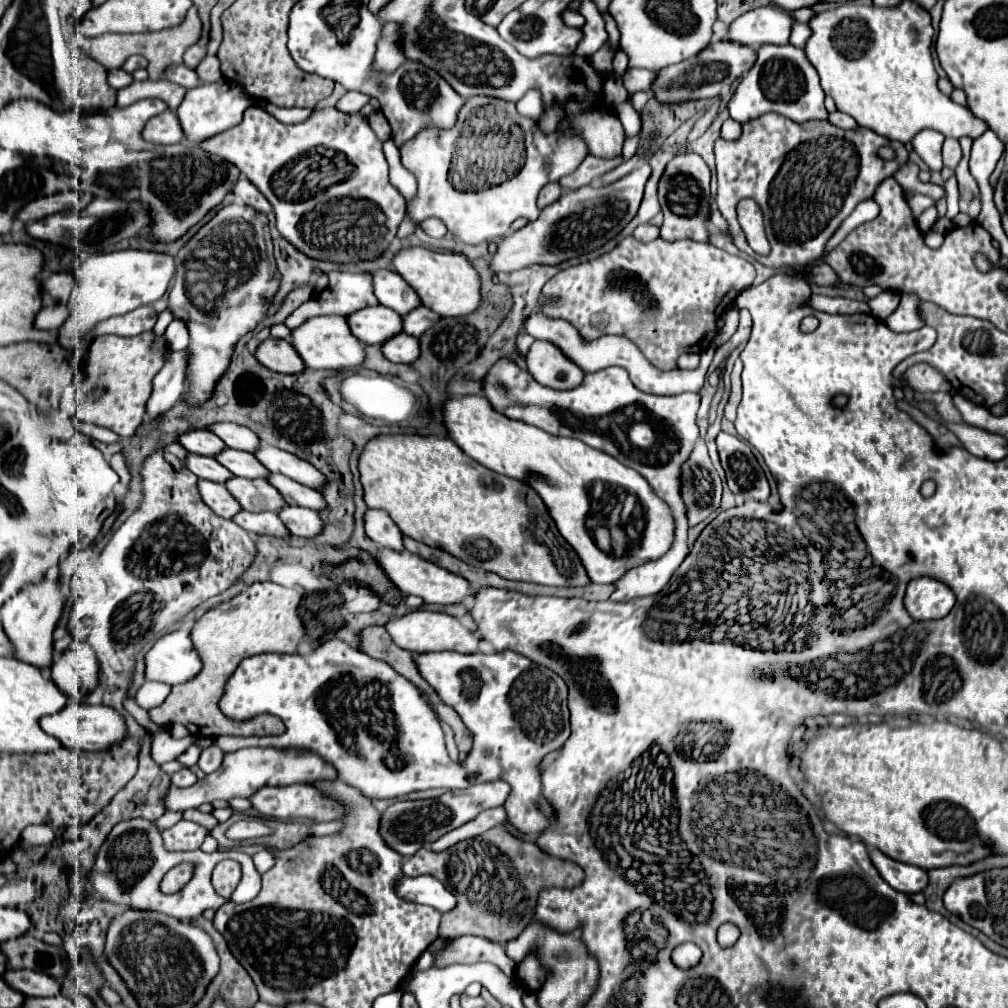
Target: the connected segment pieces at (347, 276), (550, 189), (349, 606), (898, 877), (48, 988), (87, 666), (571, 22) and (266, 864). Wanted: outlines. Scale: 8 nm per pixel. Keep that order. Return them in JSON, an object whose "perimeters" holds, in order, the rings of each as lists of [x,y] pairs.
{"perimeters":[[[[331,271],[329,285],[303,303],[293,315],[287,317],[287,327],[299,327],[305,319],[315,315],[351,315],[363,307],[377,305],[373,295],[373,281],[369,273],[347,273],[347,271]]],[[[547,183],[541,191],[539,191],[539,199],[537,199],[537,207],[545,209],[547,205],[555,203],[559,199],[559,195],[563,193],[563,187],[559,183]]],[[[357,587],[355,599],[347,599],[341,607],[351,613],[369,613],[381,605],[381,599],[369,587]]],[[[871,849],[869,857],[871,857],[871,863],[877,867],[877,871],[883,875],[883,879],[893,889],[907,893],[907,895],[919,893],[919,891],[925,889],[925,885],[927,885],[927,871],[925,869],[893,861],[877,849]]],[[[7,969],[3,979],[5,983],[9,983],[9,987],[13,987],[15,991],[21,991],[21,995],[25,997],[49,997],[61,991],[61,985],[53,977],[39,971]]],[[[73,641],[71,647],[51,665],[51,679],[65,695],[91,693],[97,687],[99,663],[87,643]]],[[[567,9],[567,11],[561,13],[561,19],[563,19],[563,23],[569,25],[569,27],[579,27],[579,29],[581,29],[581,27],[585,25],[583,15],[579,15],[577,11],[569,11],[569,9]]],[[[269,849],[259,851],[259,853],[253,857],[253,861],[255,861],[255,867],[257,867],[259,873],[265,873],[265,871],[269,871],[269,869],[275,865],[275,857],[273,857],[273,853],[271,853]]]]}

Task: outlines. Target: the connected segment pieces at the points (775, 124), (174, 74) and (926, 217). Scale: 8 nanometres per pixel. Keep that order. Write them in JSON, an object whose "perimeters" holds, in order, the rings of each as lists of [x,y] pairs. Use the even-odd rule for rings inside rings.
{"perimeters":[[[[765,113],[757,119],[751,119],[743,123],[743,135],[735,141],[717,139],[715,143],[715,163],[717,163],[717,207],[721,215],[725,217],[729,225],[729,233],[733,243],[757,259],[759,263],[767,267],[775,267],[781,271],[791,271],[793,267],[805,267],[807,263],[815,261],[825,253],[827,241],[833,237],[833,233],[839,229],[839,225],[853,213],[853,209],[861,203],[873,197],[879,183],[887,177],[891,177],[905,161],[909,159],[909,153],[903,143],[885,139],[873,131],[857,127],[857,131],[845,131],[829,125],[827,121],[805,121],[795,123],[787,117],[781,117],[777,113]],[[881,145],[891,145],[897,153],[893,161],[883,161],[877,157],[877,149]],[[745,197],[751,197],[759,203],[765,215],[765,231],[767,239],[771,243],[769,257],[761,257],[755,251],[751,251],[743,229],[737,221],[737,203]]],[[[177,63],[177,65],[169,67],[169,69],[165,69],[165,81],[179,83],[179,85],[183,85],[183,87],[187,87],[187,89],[189,89],[189,87],[197,87],[197,85],[201,85],[197,73],[195,73],[193,69],[185,67],[183,63]]],[[[930,207],[924,211],[916,220],[918,227],[922,231],[928,230],[936,221],[938,211],[936,207]]]]}

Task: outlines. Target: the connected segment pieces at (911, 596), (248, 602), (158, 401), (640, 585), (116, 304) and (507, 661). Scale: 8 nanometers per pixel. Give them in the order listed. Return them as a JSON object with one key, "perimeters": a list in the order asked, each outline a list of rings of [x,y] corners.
{"perimeters":[[[[917,577],[915,581],[911,579],[903,599],[907,613],[917,621],[941,619],[953,609],[955,603],[953,591],[933,577]]],[[[271,581],[253,583],[237,597],[219,603],[203,617],[199,617],[191,629],[191,641],[195,651],[201,655],[203,667],[199,675],[189,679],[189,683],[173,685],[169,697],[161,705],[149,709],[151,721],[163,729],[173,723],[181,723],[193,737],[263,737],[285,733],[285,725],[273,715],[259,715],[249,721],[233,721],[219,711],[217,703],[223,695],[227,679],[233,675],[233,669],[237,669],[243,659],[261,653],[297,653],[297,643],[305,635],[303,623],[297,615],[297,605],[301,597],[301,591],[281,587]]],[[[171,351],[167,363],[153,379],[153,393],[147,403],[145,421],[151,421],[163,411],[173,407],[173,403],[185,391],[185,379],[187,379],[187,351]]],[[[501,357],[485,373],[485,377],[481,379],[481,389],[483,389],[481,395],[501,415],[505,415],[509,419],[529,423],[529,425],[535,425],[535,427],[543,429],[545,433],[549,433],[549,435],[579,439],[579,441],[583,441],[585,445],[589,445],[593,449],[605,451],[607,455],[613,455],[619,463],[623,463],[625,467],[635,469],[637,473],[641,473],[647,479],[647,483],[655,489],[655,493],[671,507],[673,517],[675,517],[677,539],[673,541],[673,547],[667,551],[667,555],[663,555],[661,559],[651,561],[647,565],[641,565],[637,569],[631,569],[627,575],[623,575],[621,581],[617,583],[615,593],[609,599],[611,601],[629,601],[629,599],[635,599],[635,597],[645,597],[645,595],[659,593],[669,583],[671,575],[681,565],[681,561],[687,557],[687,519],[685,519],[685,503],[681,501],[681,495],[679,495],[679,467],[687,461],[695,441],[699,439],[699,427],[695,423],[697,409],[699,409],[699,393],[681,393],[681,395],[673,395],[673,397],[647,395],[647,393],[641,393],[631,383],[631,379],[627,377],[627,371],[621,369],[621,367],[607,367],[607,369],[597,371],[597,373],[587,373],[579,387],[567,389],[567,391],[557,391],[557,389],[549,389],[549,387],[537,383],[529,375],[529,371],[521,369],[509,357]]],[[[123,249],[103,255],[91,255],[77,275],[77,289],[73,291],[73,315],[67,323],[59,329],[59,343],[67,349],[81,343],[85,331],[93,329],[99,321],[109,319],[113,315],[123,315],[133,311],[135,307],[149,305],[157,301],[169,287],[171,277],[175,275],[175,261],[167,253],[153,253],[153,251],[137,251],[137,249]]],[[[431,651],[415,653],[413,661],[439,699],[453,707],[461,715],[465,727],[473,733],[473,749],[467,759],[457,763],[455,769],[447,769],[445,783],[449,783],[449,789],[463,789],[483,781],[503,779],[511,785],[511,795],[505,801],[507,821],[523,835],[537,837],[543,833],[549,827],[549,819],[545,819],[545,815],[535,807],[535,801],[541,795],[537,763],[549,751],[559,749],[569,737],[565,681],[555,671],[513,651],[491,655]]]]}

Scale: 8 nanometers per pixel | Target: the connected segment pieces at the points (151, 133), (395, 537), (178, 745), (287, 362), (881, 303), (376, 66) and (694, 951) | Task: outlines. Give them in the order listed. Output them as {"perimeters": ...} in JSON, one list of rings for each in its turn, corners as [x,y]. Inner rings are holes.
{"perimeters":[[[[167,109],[161,115],[151,117],[143,129],[143,139],[151,141],[151,143],[163,143],[163,145],[181,143],[183,129],[181,129],[181,123],[179,123],[175,111]]],[[[367,509],[363,521],[365,521],[365,533],[375,545],[389,547],[395,551],[403,549],[403,535],[399,527],[393,523],[393,519],[387,515],[387,511]]],[[[159,731],[151,735],[151,759],[159,765],[173,761],[179,753],[183,753],[193,743],[193,737],[187,735],[185,739],[173,739],[167,731]]],[[[269,337],[261,341],[255,351],[255,357],[259,359],[261,365],[277,373],[301,373],[303,371],[303,361],[297,355],[297,351],[289,345],[287,339]]],[[[883,291],[881,295],[869,299],[871,313],[879,319],[887,319],[895,311],[897,305],[899,305],[899,295],[893,293],[893,291]]],[[[387,23],[381,39],[377,43],[377,55],[373,59],[373,71],[385,71],[393,73],[403,63],[403,53],[399,47],[399,27],[393,23]]],[[[681,943],[673,949],[671,953],[671,961],[679,967],[679,969],[691,969],[701,961],[701,949],[695,943]]]]}

